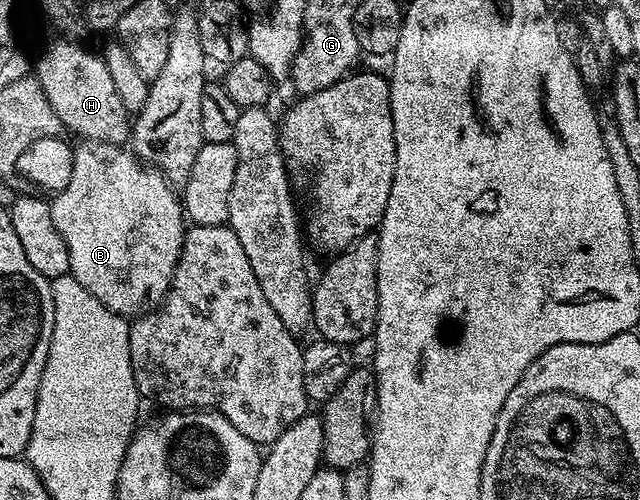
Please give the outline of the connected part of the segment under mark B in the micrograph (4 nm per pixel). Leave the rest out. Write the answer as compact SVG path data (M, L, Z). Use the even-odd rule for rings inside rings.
M85 140L73 149L71 180L50 202L52 220L68 248L70 273L112 312L137 315L151 304L161 302L170 291L170 281L182 251L182 238L188 229L184 207L175 187L164 175L153 166L139 162L129 149Z

